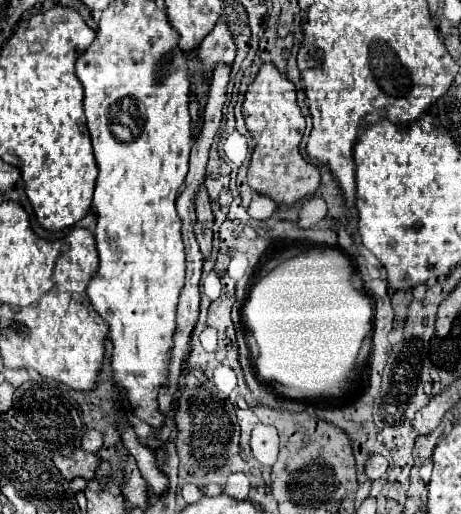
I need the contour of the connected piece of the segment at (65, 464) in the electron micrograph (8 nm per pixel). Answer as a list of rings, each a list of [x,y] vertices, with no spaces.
[[[77,447],[75,453],[69,455],[67,459],[61,455],[53,455],[53,459],[55,459],[61,475],[69,481],[75,477],[91,479],[95,475],[97,465],[99,465],[99,455],[97,453],[85,453],[81,447]]]

